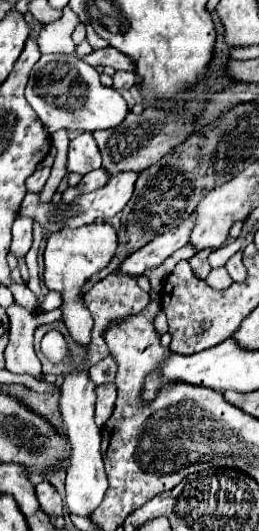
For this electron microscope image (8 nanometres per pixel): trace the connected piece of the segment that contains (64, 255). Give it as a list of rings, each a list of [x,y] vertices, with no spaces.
[[[91,223],[79,229],[61,229],[59,233],[53,233],[47,239],[45,247],[45,271],[43,271],[43,281],[49,291],[61,293],[61,321],[65,323],[69,335],[73,341],[77,341],[81,347],[89,345],[91,329],[93,329],[93,317],[89,309],[83,303],[83,291],[81,287],[101,269],[109,265],[117,249],[117,231],[109,223]]]

